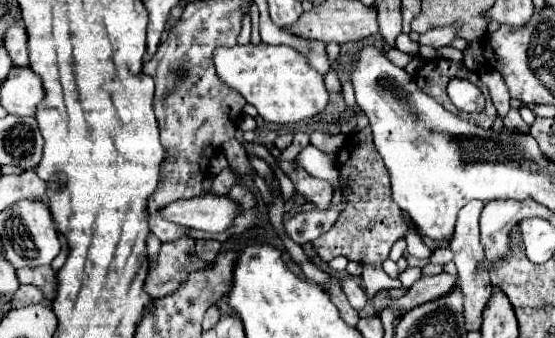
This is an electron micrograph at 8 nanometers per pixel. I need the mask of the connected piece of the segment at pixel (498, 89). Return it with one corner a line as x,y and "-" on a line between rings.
496,71
480,73
480,79
490,91
490,97
498,111
498,117
506,117
506,113
510,111
510,93
504,79

